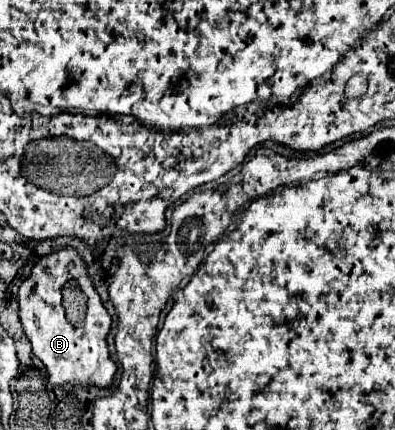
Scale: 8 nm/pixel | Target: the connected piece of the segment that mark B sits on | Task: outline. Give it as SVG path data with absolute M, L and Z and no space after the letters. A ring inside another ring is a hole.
M66 246L56 252L42 256L34 266L30 276L18 288L18 306L20 306L20 322L32 344L34 356L38 356L48 372L48 382L52 386L62 384L96 384L110 386L116 374L116 364L110 360L106 336L110 332L112 316L102 304L92 276L88 274L88 264L76 252L76 248ZM76 278L80 282L82 292L88 296L88 310L82 326L72 326L66 320L62 308L60 288L66 280Z

